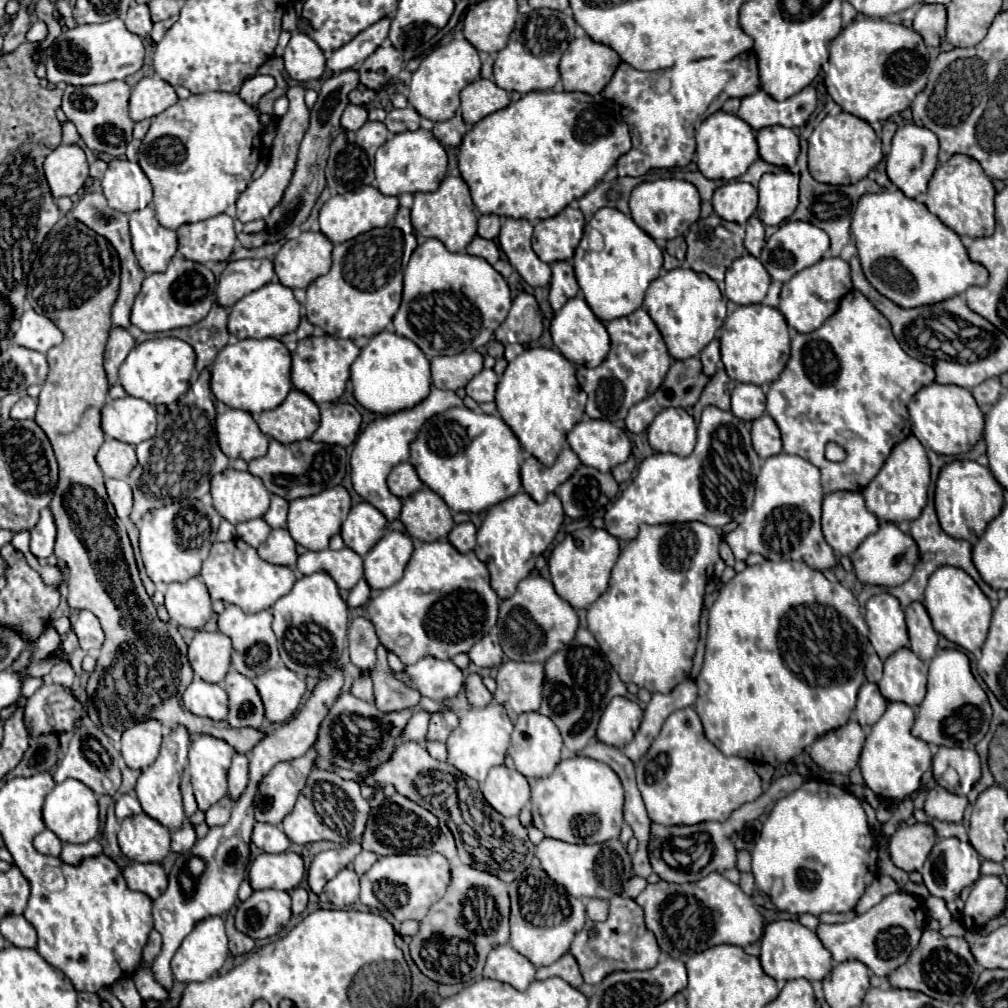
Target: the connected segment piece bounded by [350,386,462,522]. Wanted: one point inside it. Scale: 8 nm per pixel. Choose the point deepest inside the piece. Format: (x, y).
(383, 443)

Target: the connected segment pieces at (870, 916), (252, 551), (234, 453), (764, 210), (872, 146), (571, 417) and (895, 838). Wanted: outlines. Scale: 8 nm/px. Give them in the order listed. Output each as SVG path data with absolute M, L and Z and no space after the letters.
M894 892L886 896L880 904L872 906L866 914L856 916L842 924L818 924L816 934L822 944L830 950L836 962L858 960L864 962L876 976L888 976L898 966L902 966L910 952L916 948L922 930L926 926L926 912L918 898L908 892Z
M240 538L228 540L228 542L214 542L210 556L202 564L200 578L208 586L212 600L222 600L228 604L234 604L242 608L244 612L260 612L274 606L274 602L288 594L292 590L296 576L286 566L274 566L270 562L264 562L256 548L246 544Z
M226 410L224 414L218 414L216 434L222 452L232 460L242 458L252 462L268 452L268 436L244 410Z
M792 172L764 174L760 180L760 202L756 216L764 226L778 226L798 206L798 176Z
M848 112L826 116L808 138L808 168L812 176L824 184L860 182L882 160L882 156L882 142L870 124Z
M528 348L508 364L496 388L496 408L502 420L512 428L522 448L538 458L544 466L552 466L558 458L566 434L584 413L587 395L576 382L576 370L558 350Z
M924 824L898 828L890 838L890 858L904 872L916 872L928 858L932 846L936 842L934 828Z

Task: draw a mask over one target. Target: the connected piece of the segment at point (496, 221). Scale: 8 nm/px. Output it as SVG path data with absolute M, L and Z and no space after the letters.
M490 214L490 216L478 216L478 236L486 240L496 240L500 232L500 218Z

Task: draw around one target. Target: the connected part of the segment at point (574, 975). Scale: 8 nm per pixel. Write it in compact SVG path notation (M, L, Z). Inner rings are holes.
M564 954L560 960L556 960L552 966L546 966L546 968L538 968L536 970L536 980L546 980L546 978L552 978L552 976L558 976L562 978L564 982L568 982L572 988L580 988L584 984L584 978L580 974L580 968L578 968L578 962L574 960L572 954Z

